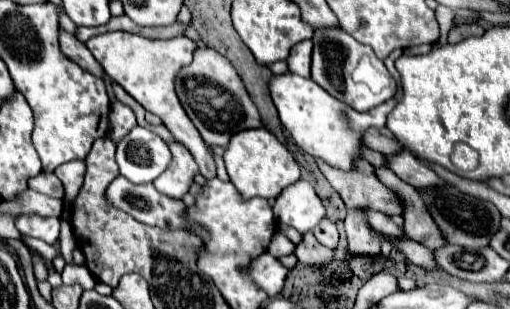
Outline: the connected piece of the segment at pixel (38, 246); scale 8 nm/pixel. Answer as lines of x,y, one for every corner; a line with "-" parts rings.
23,236
23,241
30,247
36,249
38,252
40,252
46,259
49,261
53,261
53,259
57,256
58,250
55,246
49,245
46,242
43,242
42,240
31,238
29,236

